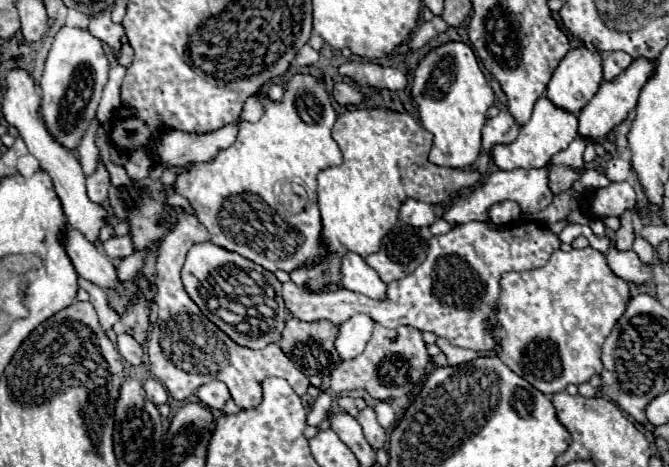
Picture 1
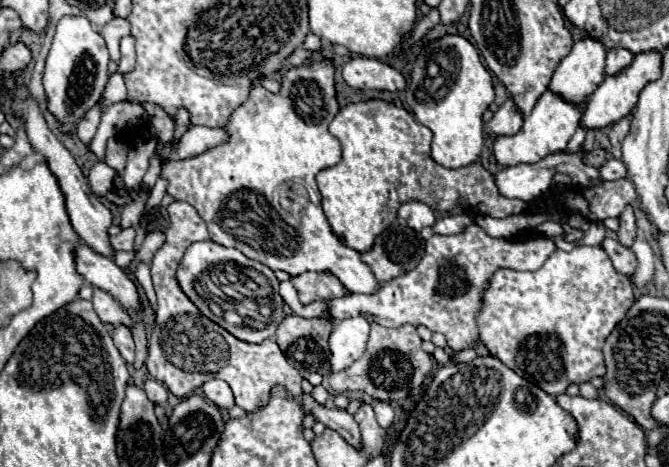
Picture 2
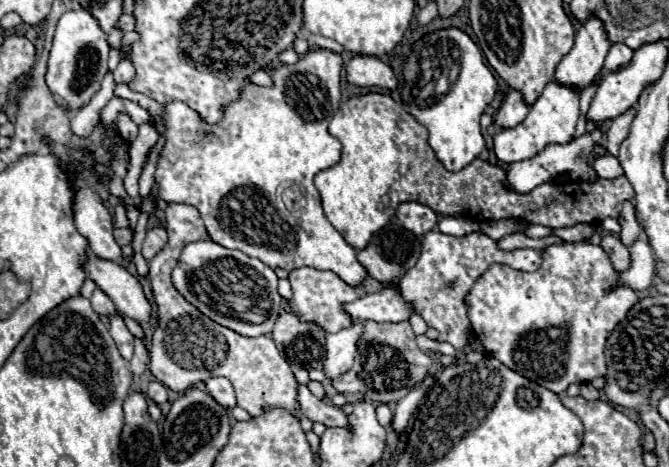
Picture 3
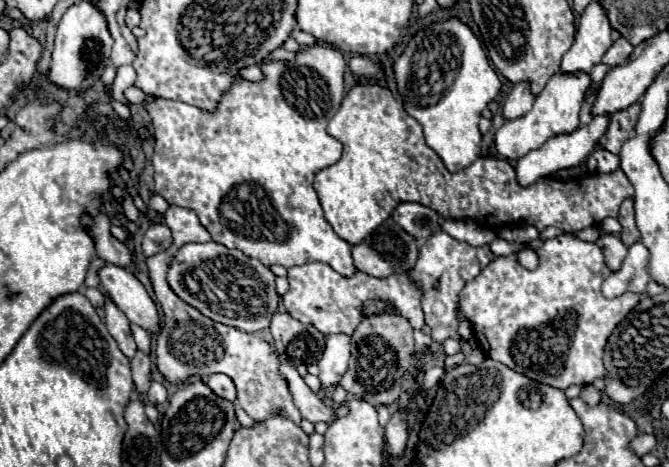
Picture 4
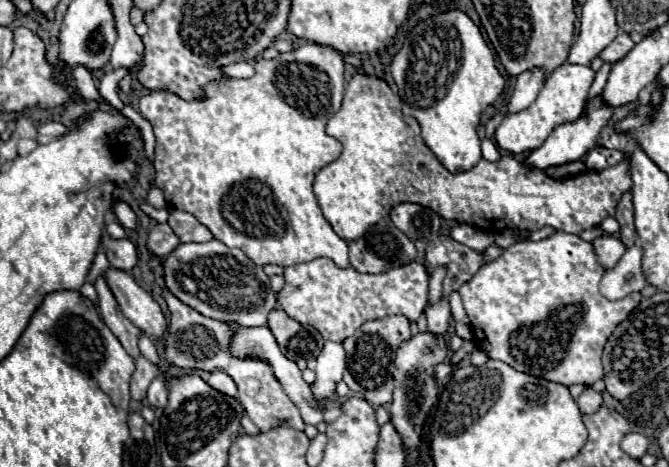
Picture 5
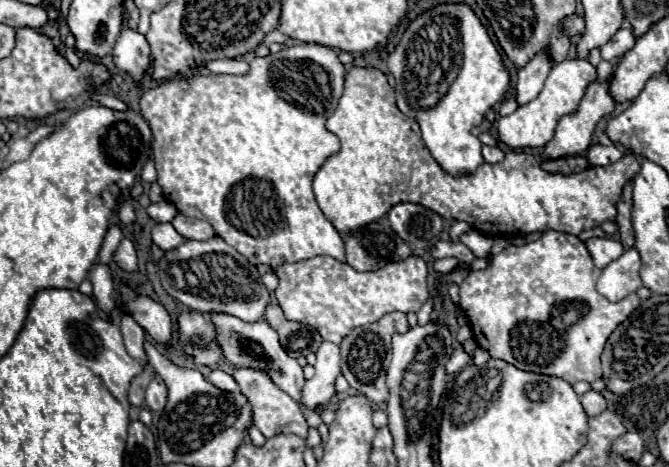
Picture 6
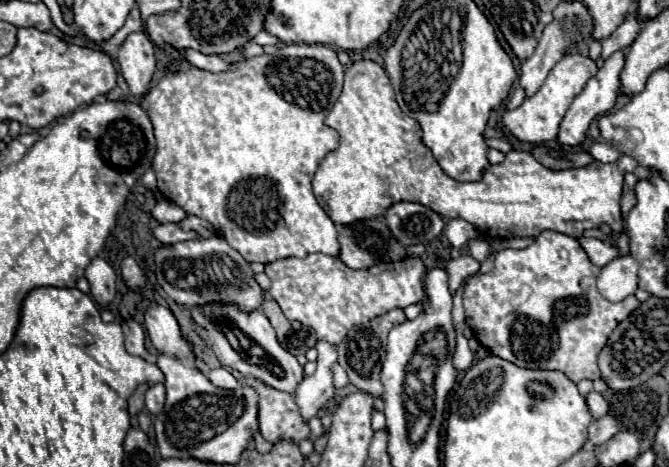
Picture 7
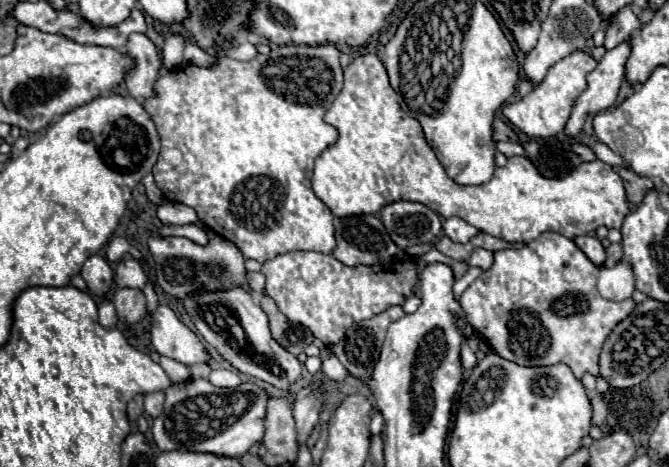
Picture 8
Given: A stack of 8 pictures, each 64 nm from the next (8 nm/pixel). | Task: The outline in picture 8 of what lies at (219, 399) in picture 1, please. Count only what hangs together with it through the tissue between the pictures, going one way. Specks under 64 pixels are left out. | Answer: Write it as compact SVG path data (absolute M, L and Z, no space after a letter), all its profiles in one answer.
M218 368L218 370L212 370L208 380L214 384L214 386L220 386L220 388L236 388L242 380L236 372L232 370L224 370L224 368Z

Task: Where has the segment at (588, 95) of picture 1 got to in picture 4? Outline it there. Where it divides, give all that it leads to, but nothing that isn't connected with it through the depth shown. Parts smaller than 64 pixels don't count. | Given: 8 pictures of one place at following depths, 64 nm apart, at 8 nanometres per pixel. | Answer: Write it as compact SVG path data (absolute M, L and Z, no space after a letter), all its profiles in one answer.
M592 2L580 16L576 42L564 54L560 72L562 74L574 74L574 72L590 74L592 68L602 62L602 56L612 46L612 42L614 42L614 32L608 24L608 18L604 16L604 10L600 8L600 4Z

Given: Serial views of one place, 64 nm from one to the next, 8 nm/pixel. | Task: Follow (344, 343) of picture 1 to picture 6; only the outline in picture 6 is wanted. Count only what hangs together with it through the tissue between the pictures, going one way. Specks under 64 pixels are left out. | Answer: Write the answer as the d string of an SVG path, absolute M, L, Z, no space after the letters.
M322 342L322 346L316 352L316 374L312 380L306 380L306 386L302 390L302 402L308 408L318 408L336 394L334 382L342 374L342 356L340 348L332 342Z

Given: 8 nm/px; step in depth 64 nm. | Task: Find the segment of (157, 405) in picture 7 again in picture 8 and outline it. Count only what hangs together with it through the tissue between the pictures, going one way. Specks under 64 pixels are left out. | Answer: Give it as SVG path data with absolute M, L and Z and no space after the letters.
M160 390L160 392L150 392L150 394L146 394L144 410L146 410L152 418L160 416L162 406L164 406L164 392L162 392L162 390Z

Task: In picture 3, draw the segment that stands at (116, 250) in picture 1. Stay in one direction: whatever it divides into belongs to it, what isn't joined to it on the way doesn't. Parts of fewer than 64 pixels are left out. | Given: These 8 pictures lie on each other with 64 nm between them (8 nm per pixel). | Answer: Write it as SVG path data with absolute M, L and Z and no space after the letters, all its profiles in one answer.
M128 224L126 228L118 228L114 232L114 240L116 244L122 248L122 246L128 246L132 242L132 232L134 232L134 224Z

